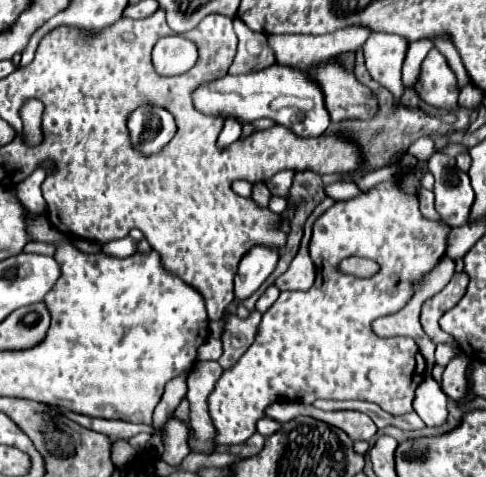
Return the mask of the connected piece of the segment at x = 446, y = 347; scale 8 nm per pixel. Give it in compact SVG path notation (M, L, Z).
M437 344L435 351L435 364L440 366L446 366L448 362L451 360L451 358L453 358L453 356L456 355L456 352L458 352L458 350L456 350L454 344Z

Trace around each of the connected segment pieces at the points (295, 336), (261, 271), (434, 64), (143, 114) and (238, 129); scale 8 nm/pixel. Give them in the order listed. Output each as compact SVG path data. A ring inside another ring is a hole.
M382 182L352 200L336 202L330 210L326 210L316 220L310 240L310 256L318 264L314 286L306 292L280 294L280 298L262 314L254 344L230 370L222 372L208 396L208 412L216 430L216 444L230 446L246 442L256 432L254 426L256 420L264 416L264 408L280 398L304 404L312 404L316 398L368 400L396 416L412 412L414 390L422 382L426 362L412 338L380 338L372 332L370 322L378 316L400 310L408 302L408 298L412 296L412 284L422 278L424 272L432 270L432 266L436 266L436 262L444 254L448 232L448 224L424 218L418 210L418 198L400 194L394 182ZM348 256L364 256L378 262L378 274L368 280L340 274L336 266L342 258Z
M254 246L240 262L238 274L236 274L236 300L242 302L248 298L254 290L260 288L260 284L272 274L276 268L276 262L280 258L280 250L276 246Z
M432 48L432 54L424 60L420 82L416 84L416 92L420 98L432 106L454 112L458 108L460 86L454 70L448 66L446 58L438 48Z
M142 104L128 116L132 144L144 152L160 152L176 134L174 116L156 104Z
M228 118L228 120L224 122L224 128L222 128L220 136L218 136L218 144L220 144L220 148L230 146L230 144L236 142L240 136L242 136L242 120L238 120L238 118Z

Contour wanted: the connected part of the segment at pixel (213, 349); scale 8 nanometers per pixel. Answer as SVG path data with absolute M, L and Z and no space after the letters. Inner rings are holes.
M208 338L204 342L204 346L200 346L200 354L198 354L198 360L204 358L204 360L218 360L222 356L222 342L216 340L216 338Z

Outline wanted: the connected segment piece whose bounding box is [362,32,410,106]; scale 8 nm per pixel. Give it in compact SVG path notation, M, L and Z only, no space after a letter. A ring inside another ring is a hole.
M374 32L362 46L368 72L376 82L394 94L396 106L406 90L402 84L402 64L408 52L408 44L410 40L404 36Z

